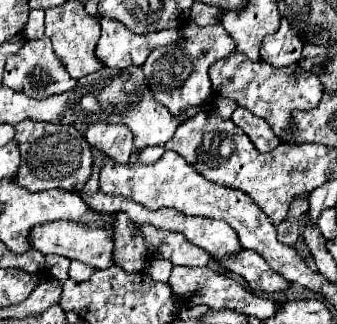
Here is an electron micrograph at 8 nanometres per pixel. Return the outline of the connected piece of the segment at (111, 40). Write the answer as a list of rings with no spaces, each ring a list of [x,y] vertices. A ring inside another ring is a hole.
[[[100,19],[100,25],[102,35],[96,45],[96,55],[110,69],[126,69],[142,65],[154,49],[168,45],[172,41],[180,41],[178,29],[136,35],[130,29],[122,27],[122,23],[112,19]]]

